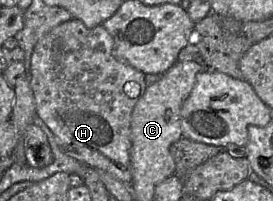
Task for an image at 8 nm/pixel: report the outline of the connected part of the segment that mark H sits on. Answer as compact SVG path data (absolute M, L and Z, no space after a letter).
M74 18L43 36L31 57L31 88L36 115L52 131L60 149L81 163L106 171L126 184L132 183L131 116L147 88L145 77L144 73L115 56L114 40L102 24L90 28Z

